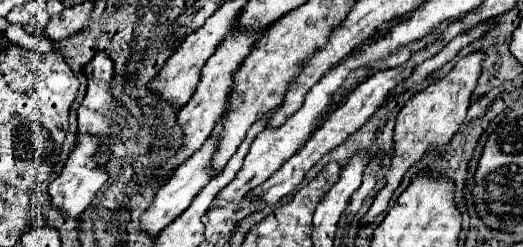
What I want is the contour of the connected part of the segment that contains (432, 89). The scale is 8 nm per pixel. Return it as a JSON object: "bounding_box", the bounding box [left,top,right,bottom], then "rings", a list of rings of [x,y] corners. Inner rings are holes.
{"bounding_box":[361,51,487,223],"rings":[[[473,51],[469,55],[465,55],[463,59],[459,59],[459,63],[439,81],[431,83],[429,87],[425,87],[423,91],[415,93],[399,111],[397,115],[397,125],[395,125],[395,151],[393,151],[393,159],[391,159],[391,167],[387,171],[387,185],[385,189],[379,191],[379,195],[375,197],[371,209],[367,211],[367,215],[361,219],[361,223],[371,223],[381,211],[387,209],[387,203],[393,195],[393,191],[401,185],[403,175],[407,173],[407,169],[419,161],[423,157],[423,153],[429,147],[437,147],[439,151],[443,151],[443,147],[451,141],[451,137],[457,133],[457,129],[461,127],[465,113],[469,109],[471,103],[471,93],[481,77],[481,67],[483,61],[487,59],[487,55],[483,51]]]}

